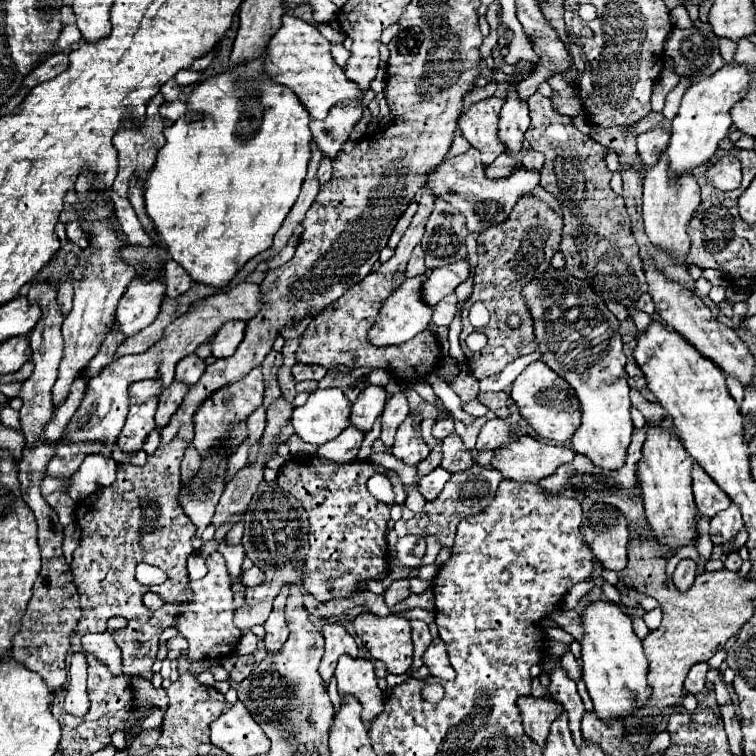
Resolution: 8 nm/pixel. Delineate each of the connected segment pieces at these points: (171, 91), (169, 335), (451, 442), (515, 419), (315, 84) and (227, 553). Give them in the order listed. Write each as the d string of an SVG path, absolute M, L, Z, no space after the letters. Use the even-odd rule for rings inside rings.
M169 80L169 82L163 84L161 92L163 92L165 100L177 100L177 98L181 96L181 86L179 86L175 80Z
M241 282L227 292L219 292L219 294L207 296L207 298L191 304L191 308L183 316L179 316L175 322L171 322L165 328L161 340L157 344L153 344L147 352L135 354L135 356L123 356L121 360L107 364L95 378L89 380L87 394L79 406L79 410L75 412L73 420L69 422L69 428L65 430L65 438L69 442L101 440L103 442L101 454L109 458L113 442L117 440L117 436L125 424L125 418L127 418L127 388L129 388L129 384L151 378L151 380L161 380L163 388L167 388L173 382L175 366L179 360L193 354L199 344L213 338L225 322L229 322L229 320L249 322L253 316L257 316L261 306L263 306L263 298L261 298L259 284L247 284L247 282ZM91 408L95 408L95 412L91 414L89 422L83 428L79 428L79 420L83 416L87 416L87 412L91 412Z
M453 432L449 434L443 442L443 460L441 460L441 468L445 468L447 472L461 472L461 470L469 470L475 462L471 452L465 448L463 440Z
M517 412L507 418L493 418L481 428L477 436L477 450L495 450L517 436L527 434L527 420Z
M289 14L283 16L281 28L269 42L269 50L265 56L265 72L273 82L291 88L301 100L301 104L307 108L309 116L315 120L325 120L333 104L357 98L361 94L357 84L349 82L343 68L339 68L333 60L331 42L327 42L315 26Z
M225 540L219 544L219 552L225 556L225 562L227 562L227 572L231 576L231 584L237 582L239 574L241 574L241 562L245 558L245 552L243 552L243 546L227 546Z

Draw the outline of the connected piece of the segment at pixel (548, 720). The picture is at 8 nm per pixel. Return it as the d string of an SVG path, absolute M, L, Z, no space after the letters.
M521 698L519 700L521 708L521 718L523 718L523 728L529 738L533 738L539 746L547 744L547 736L551 730L553 720L557 720L563 712L561 704L553 702L551 698Z

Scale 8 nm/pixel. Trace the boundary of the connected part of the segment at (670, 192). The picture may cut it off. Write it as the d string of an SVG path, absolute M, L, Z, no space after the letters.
M667 152L661 154L657 164L647 172L643 180L643 220L645 220L645 232L651 238L655 246L661 246L669 254L673 254L679 260L685 260L689 252L689 220L699 204L699 186L695 182L695 176L691 172L685 172L677 178L677 188L669 186L669 156Z

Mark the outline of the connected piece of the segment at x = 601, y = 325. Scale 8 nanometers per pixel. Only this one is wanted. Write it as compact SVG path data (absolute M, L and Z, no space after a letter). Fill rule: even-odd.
M549 268L545 276L525 286L525 300L535 320L541 360L571 384L583 410L581 428L571 438L575 452L585 454L603 470L619 470L625 464L633 434L625 372L627 358L621 346L619 320L589 286L569 276L569 270Z

